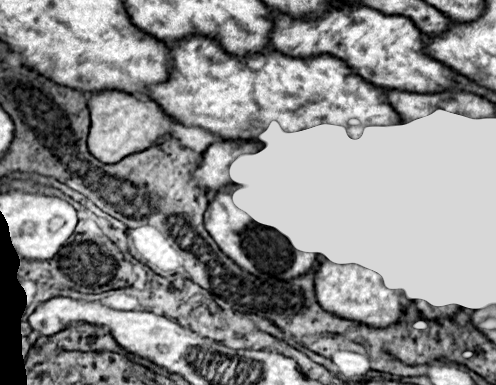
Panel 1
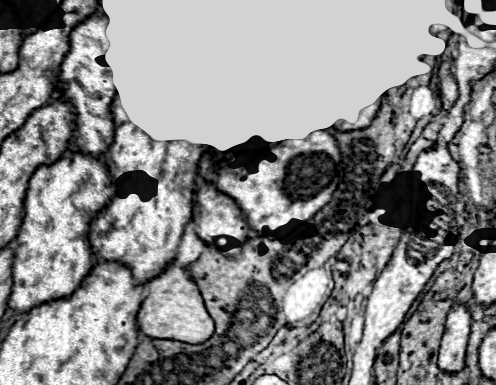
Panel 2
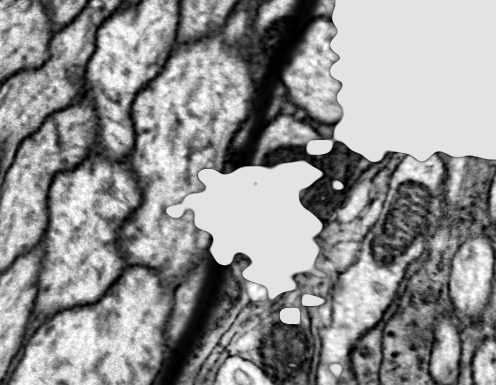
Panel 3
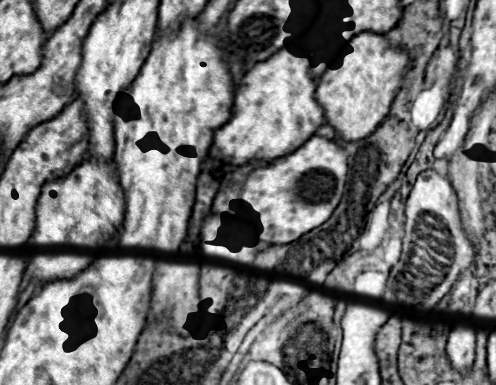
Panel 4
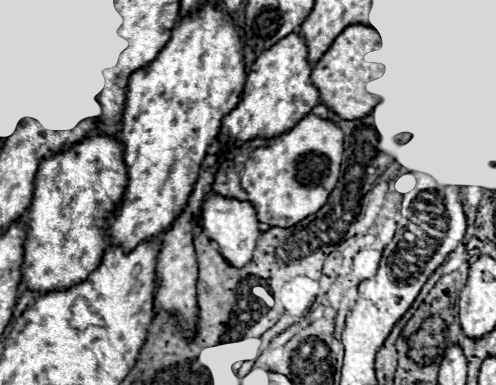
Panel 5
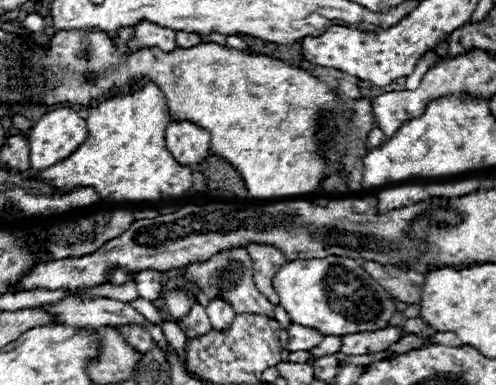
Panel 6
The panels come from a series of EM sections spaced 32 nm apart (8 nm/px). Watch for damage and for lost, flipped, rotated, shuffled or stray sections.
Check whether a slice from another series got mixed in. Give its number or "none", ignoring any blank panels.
6

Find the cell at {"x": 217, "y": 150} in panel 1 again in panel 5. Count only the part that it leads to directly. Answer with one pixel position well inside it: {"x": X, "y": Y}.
{"x": 233, "y": 223}

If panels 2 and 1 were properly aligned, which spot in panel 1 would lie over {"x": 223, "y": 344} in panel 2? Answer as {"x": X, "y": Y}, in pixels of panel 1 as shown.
{"x": 94, "y": 172}

